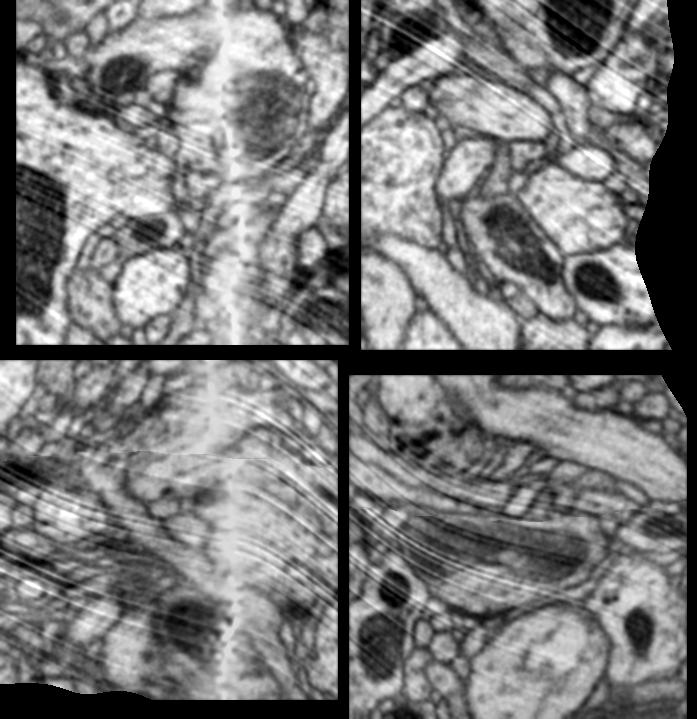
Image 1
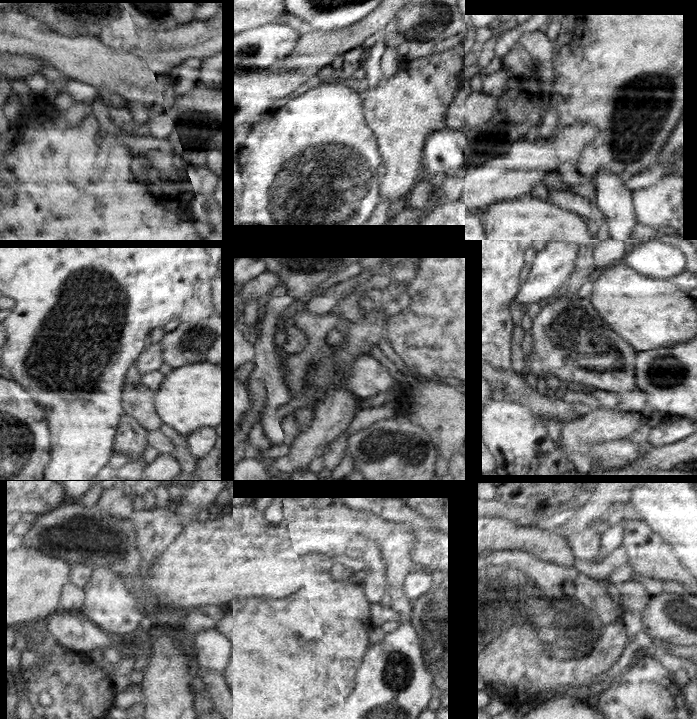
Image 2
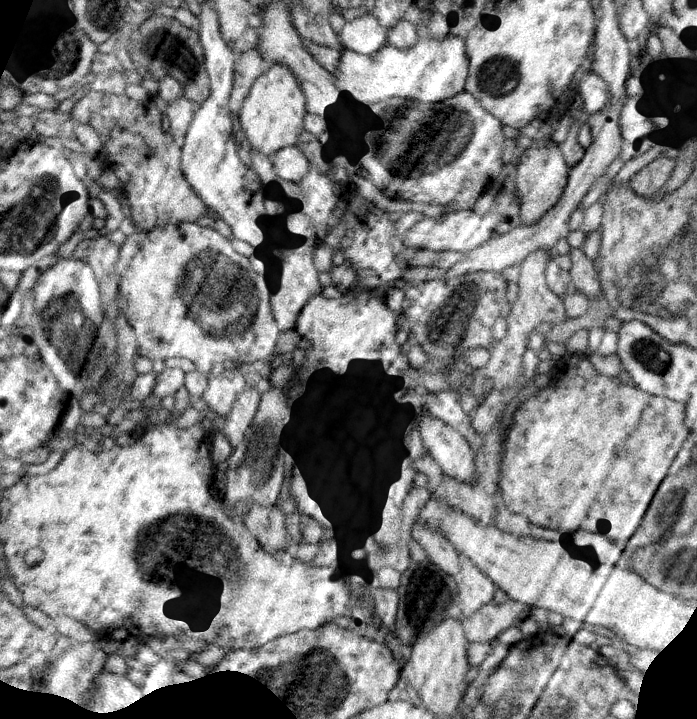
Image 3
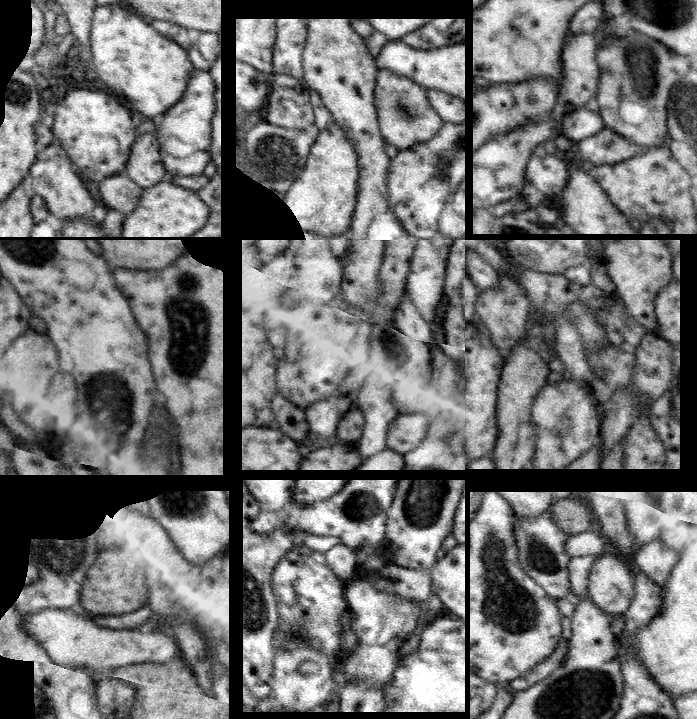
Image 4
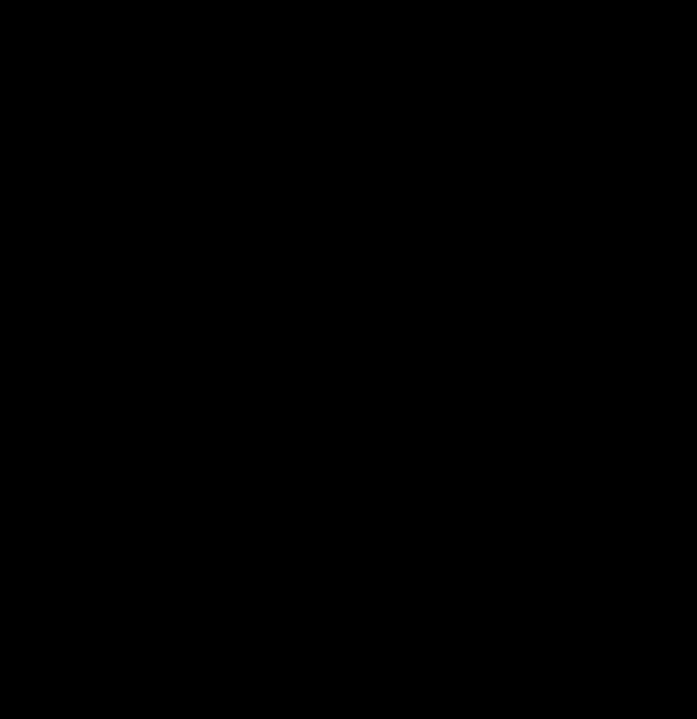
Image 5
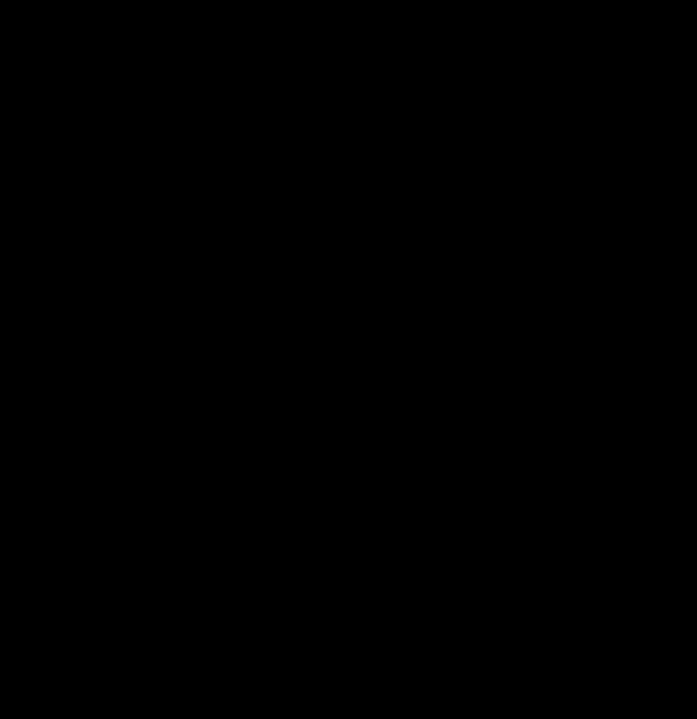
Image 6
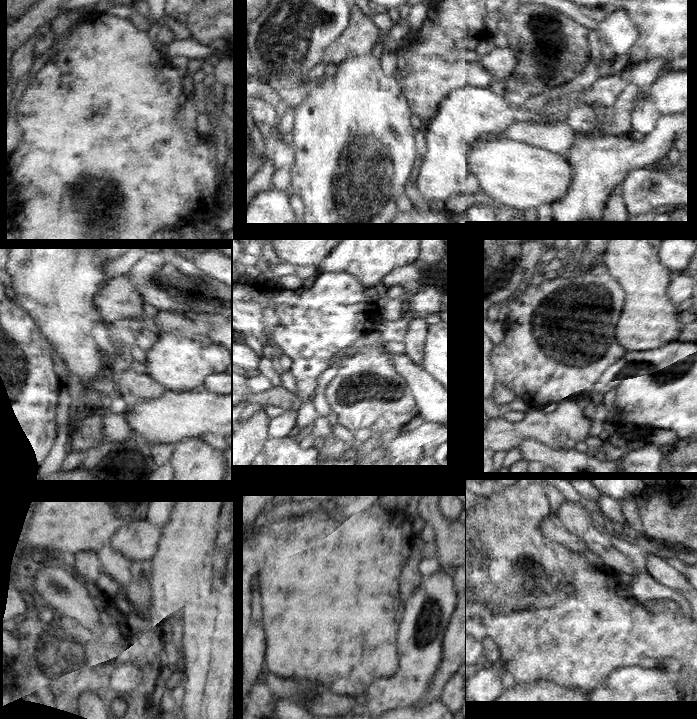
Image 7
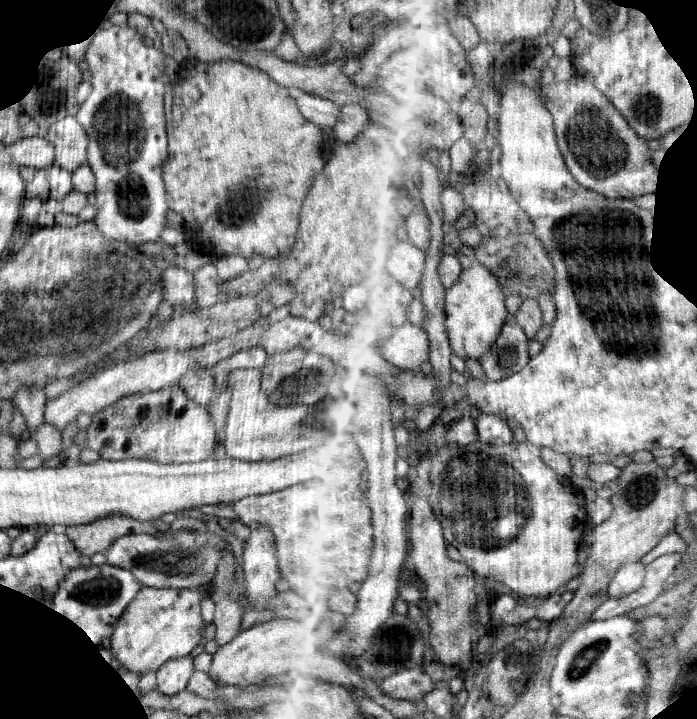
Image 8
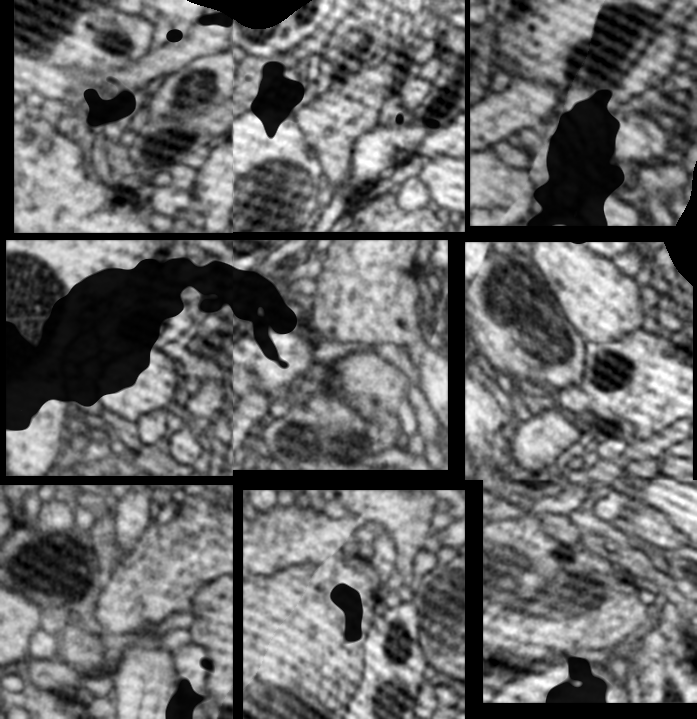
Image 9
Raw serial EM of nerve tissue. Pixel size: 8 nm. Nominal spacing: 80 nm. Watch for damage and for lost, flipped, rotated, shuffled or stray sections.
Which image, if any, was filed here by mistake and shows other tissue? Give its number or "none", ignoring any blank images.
4

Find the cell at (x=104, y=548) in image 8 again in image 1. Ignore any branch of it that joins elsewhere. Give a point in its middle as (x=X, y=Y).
(x=541, y=337)

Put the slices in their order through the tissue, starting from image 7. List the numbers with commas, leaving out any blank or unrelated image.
7, 3, 9, 2, 1, 8

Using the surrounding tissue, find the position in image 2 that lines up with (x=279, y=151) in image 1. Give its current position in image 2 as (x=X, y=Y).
(x=337, y=264)

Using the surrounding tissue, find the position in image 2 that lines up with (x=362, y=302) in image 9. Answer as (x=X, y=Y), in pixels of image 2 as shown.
(x=441, y=347)

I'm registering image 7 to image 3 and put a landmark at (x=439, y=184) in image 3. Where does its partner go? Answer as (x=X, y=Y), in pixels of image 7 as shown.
(x=529, y=349)

